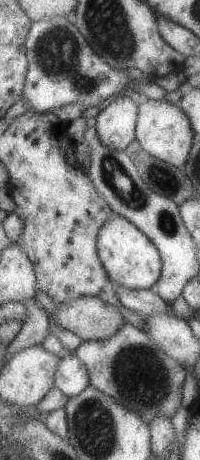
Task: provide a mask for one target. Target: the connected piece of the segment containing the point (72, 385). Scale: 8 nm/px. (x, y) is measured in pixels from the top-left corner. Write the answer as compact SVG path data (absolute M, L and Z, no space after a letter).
M67 356L58 361L54 386L68 398L79 395L89 384L86 367L77 357Z

